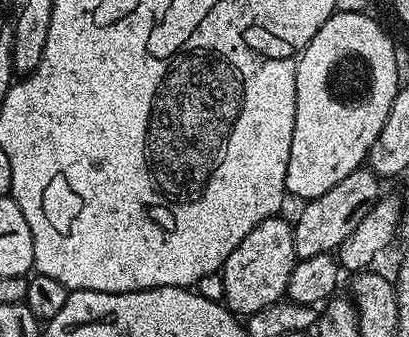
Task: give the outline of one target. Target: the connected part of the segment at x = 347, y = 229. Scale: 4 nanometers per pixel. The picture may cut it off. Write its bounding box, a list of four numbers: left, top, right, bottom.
[292,166,382,260]

